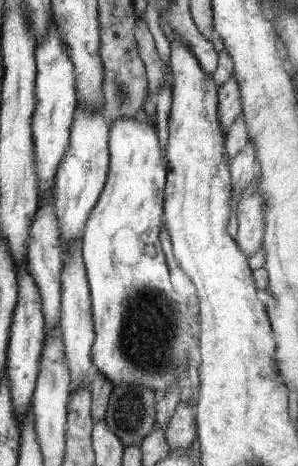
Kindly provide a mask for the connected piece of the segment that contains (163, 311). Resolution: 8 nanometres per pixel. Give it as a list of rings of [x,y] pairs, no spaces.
[[[117,120],[110,123],[110,172],[107,182],[104,185],[104,198],[100,199],[100,206],[96,206],[96,214],[92,214],[92,222],[88,222],[88,238],[84,238],[82,245],[83,261],[87,269],[87,279],[91,287],[91,307],[94,311],[95,342],[91,350],[93,358],[93,369],[97,370],[103,377],[106,377],[114,388],[123,386],[139,386],[146,390],[153,391],[157,403],[170,389],[176,387],[180,380],[185,378],[188,370],[188,350],[193,346],[192,330],[190,330],[190,314],[186,303],[180,300],[170,284],[167,262],[162,254],[161,242],[159,239],[160,222],[162,222],[162,208],[166,208],[166,194],[164,184],[167,184],[164,160],[160,142],[154,134],[154,130],[148,124],[140,124],[136,120]]]

